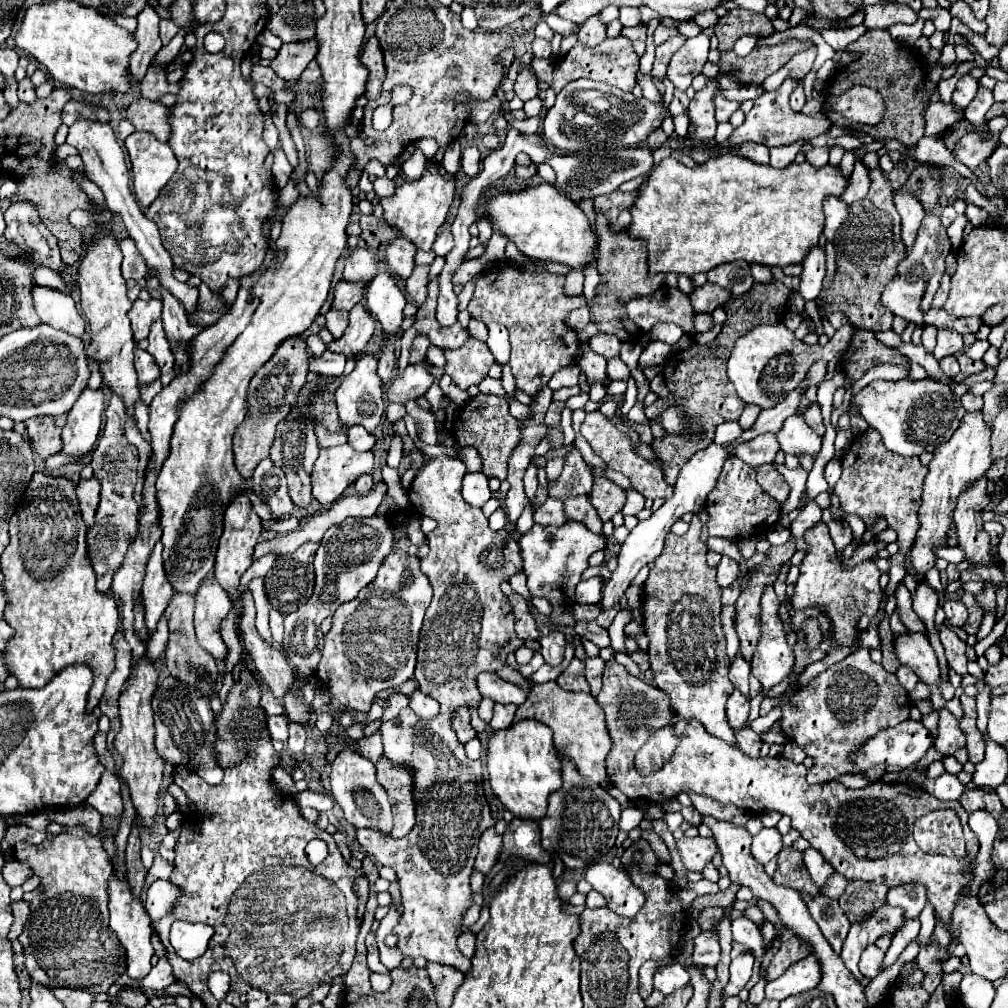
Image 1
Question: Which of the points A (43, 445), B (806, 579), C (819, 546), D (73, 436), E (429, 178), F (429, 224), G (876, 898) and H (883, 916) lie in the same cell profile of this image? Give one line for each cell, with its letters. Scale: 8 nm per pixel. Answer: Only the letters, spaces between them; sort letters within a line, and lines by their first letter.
A
B C
D
E F
G
H

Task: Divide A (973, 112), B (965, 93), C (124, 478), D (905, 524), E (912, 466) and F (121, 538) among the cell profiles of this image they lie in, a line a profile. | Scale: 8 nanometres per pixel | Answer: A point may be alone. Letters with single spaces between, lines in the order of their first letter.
A
B
C F
D E

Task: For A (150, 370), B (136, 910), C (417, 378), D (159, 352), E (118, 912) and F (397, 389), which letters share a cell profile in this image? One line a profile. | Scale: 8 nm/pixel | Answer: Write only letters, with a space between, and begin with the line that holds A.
A
B E
C F
D

